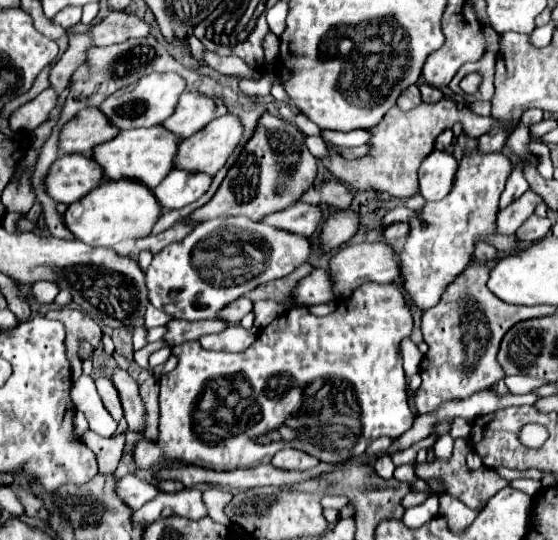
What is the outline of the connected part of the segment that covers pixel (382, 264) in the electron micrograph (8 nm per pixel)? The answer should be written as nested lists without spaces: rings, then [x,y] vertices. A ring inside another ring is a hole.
[[[358,243],[358,245],[348,245],[340,249],[336,255],[330,259],[330,279],[334,285],[334,295],[336,299],[340,295],[352,295],[354,289],[358,289],[366,281],[376,281],[376,283],[390,283],[400,277],[400,263],[396,261],[396,251],[390,243]]]

